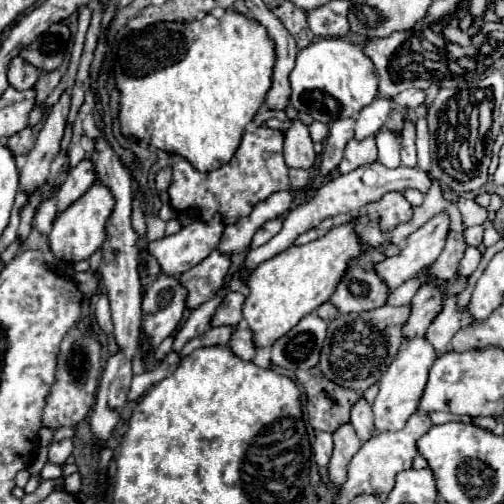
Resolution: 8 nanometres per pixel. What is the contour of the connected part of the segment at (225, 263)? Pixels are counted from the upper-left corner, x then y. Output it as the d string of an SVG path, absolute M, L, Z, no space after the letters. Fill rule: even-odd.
M215 249L215 251L213 251L213 253L211 253L211 255L209 255L209 257L207 257L207 259L205 259L205 261L203 261L203 263L199 263L199 265L195 265L195 267L193 267L193 269L189 269L189 271L187 271L187 273L183 273L183 275L181 275L181 277L179 277L179 281L183 281L183 285L185 285L185 287L187 287L187 291L189 291L189 297L187 297L187 307L189 307L189 309L195 309L195 307L199 307L199 305L201 305L201 303L205 303L205 301L207 301L207 299L211 299L211 295L213 295L213 293L215 293L215 291L217 291L217 289L221 289L221 285L223 285L223 283L225 283L225 277L227 277L227 273L229 273L229 267L231 267L231 257L229 257L229 255L225 255L225 253L221 253L221 251L219 251L219 249ZM199 279L209 279L209 283L211 283L211 291L213 291L213 293L209 293L209 297L207 297L207 295L201 295L201 293L199 293L199 291L197 291L197 281L199 281Z

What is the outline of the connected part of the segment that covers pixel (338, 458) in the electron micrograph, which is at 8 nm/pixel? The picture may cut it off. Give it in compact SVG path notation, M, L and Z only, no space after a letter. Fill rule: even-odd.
M347 425L347 427L341 427L339 431L335 431L333 441L335 441L335 449L333 449L333 455L331 455L331 461L329 461L329 479L335 485L335 489L339 491L347 481L349 461L361 449L363 443L355 435L353 425Z

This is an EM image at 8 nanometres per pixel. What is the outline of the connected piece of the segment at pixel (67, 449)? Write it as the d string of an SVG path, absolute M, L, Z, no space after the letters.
M63 439L63 441L57 441L49 447L49 461L51 463L59 463L63 465L65 459L73 453L73 441L71 439Z

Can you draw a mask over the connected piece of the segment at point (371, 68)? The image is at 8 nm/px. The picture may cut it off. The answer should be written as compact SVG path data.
M317 39L297 53L297 65L291 71L289 81L291 105L299 113L311 115L315 121L331 123L343 117L353 117L373 103L377 97L379 73L375 63L357 43L345 39Z

